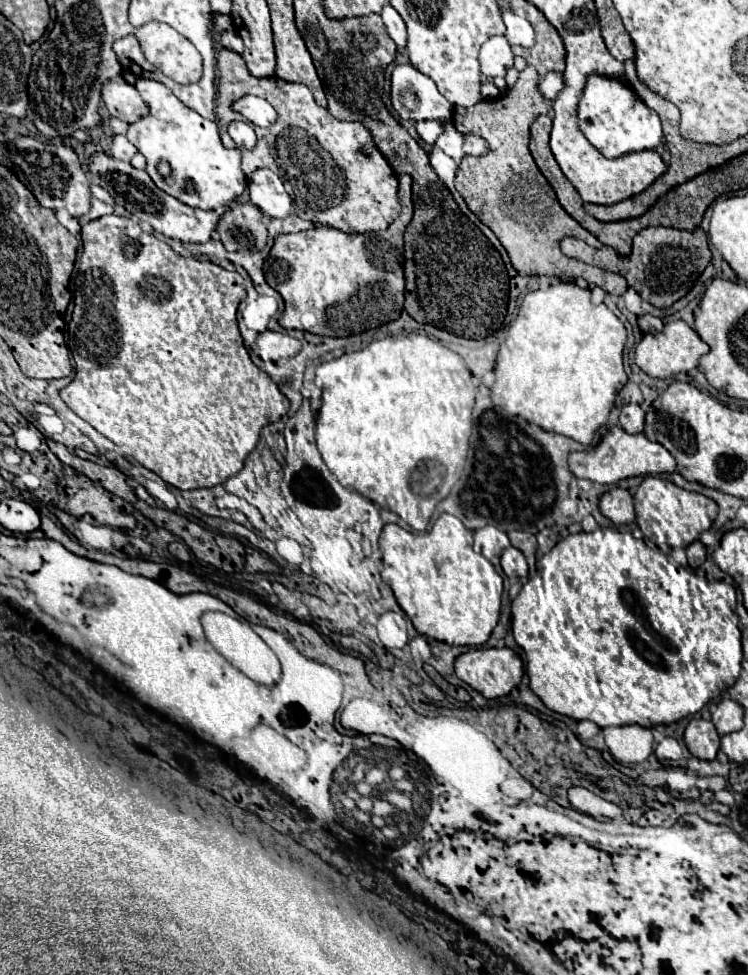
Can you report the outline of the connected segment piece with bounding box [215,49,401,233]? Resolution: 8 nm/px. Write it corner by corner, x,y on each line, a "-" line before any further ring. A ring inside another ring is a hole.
223,49
221,53
219,53
219,59
217,59
217,67
219,67
219,93
217,93
217,107
215,107
215,113
217,113
217,123
219,123
219,133
221,133
221,141
223,141
223,145
225,147
237,147
235,143
233,143
233,139
229,137
229,133
227,133
227,127
229,127
229,123
231,121
235,121
235,119
239,119
239,121
245,121
245,117
241,115
241,113
237,113
237,111
233,111
233,103
237,101
237,99
241,99
243,95
259,95
259,97
265,97
265,99
269,99
269,103
275,107
275,111
277,111
277,123
275,125
271,125
271,127
255,127
255,125
251,125
253,129
255,129
255,133
257,133
257,145
253,147
253,149
243,149
241,151
241,157
243,157
243,173
249,177
255,169
259,169
259,167
267,167
267,169
271,169
271,171
275,171
277,175
279,175
279,179
285,183
285,189
287,189
287,193
291,195
291,201
293,201
293,211
299,215
299,217
305,217
307,221
313,221
313,223
323,223
323,225
329,225
329,227
335,227
335,229
341,229
341,231
345,231
345,233
367,233
367,231
383,231
383,229
387,229
397,217
399,217
399,211
401,211
401,205
399,205
399,197
397,197
397,177
395,177
395,173
393,173
393,169
389,167
389,163
385,161
385,157
377,151
377,147
375,147
375,143
373,143
373,139
371,139
371,135
367,133
367,129
361,125
361,123
349,123
349,121
339,121
339,119
335,119
325,107
319,107
317,103
315,103
315,99
313,99
313,95
311,95
311,91
305,87
305,85
299,85
299,83
287,83
287,81
283,81
283,79
279,79
279,77
263,77
263,79
257,79
257,77
253,77
249,71
247,71
247,67
245,67
245,61
243,61
243,57
239,55
239,53
235,53
235,51
229,51
229,49
-
281,131
285,131
285,139
279,143
279,151
275,149
275,141
277,141
277,135
281,135

